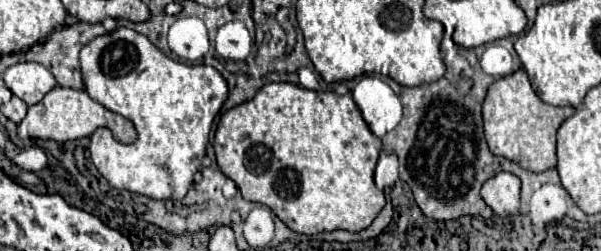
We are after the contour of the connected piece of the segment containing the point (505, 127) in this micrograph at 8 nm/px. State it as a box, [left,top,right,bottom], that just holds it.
[483,69,575,173]

